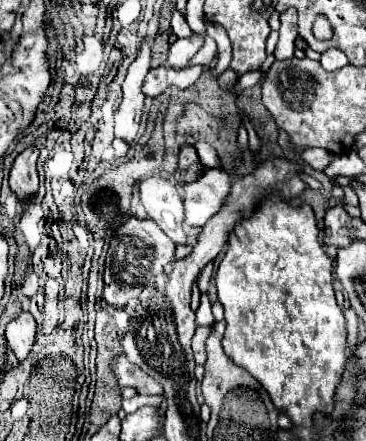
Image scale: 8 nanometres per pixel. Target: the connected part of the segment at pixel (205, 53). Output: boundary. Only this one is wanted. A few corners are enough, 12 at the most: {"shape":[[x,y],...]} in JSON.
{"shape":[[206,37],[204,47],[190,59],[188,67],[210,65],[216,41]]}

